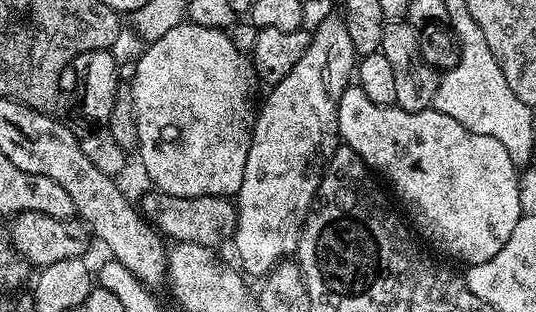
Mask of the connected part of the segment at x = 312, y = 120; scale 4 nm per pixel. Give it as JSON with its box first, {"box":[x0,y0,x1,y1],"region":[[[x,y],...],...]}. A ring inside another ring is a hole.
{"box":[231,18,358,277],"region":[[[344,18],[325,19],[318,25],[317,32],[312,32],[307,53],[299,57],[295,69],[291,69],[283,81],[272,84],[270,91],[273,92],[266,97],[262,107],[260,104],[253,121],[253,140],[247,153],[247,165],[243,169],[243,185],[235,196],[237,229],[231,240],[231,247],[237,250],[236,262],[246,276],[264,277],[276,263],[288,260],[296,252],[301,226],[313,207],[313,196],[321,184],[325,164],[339,146],[339,97],[343,97],[354,78],[358,58]]]}

